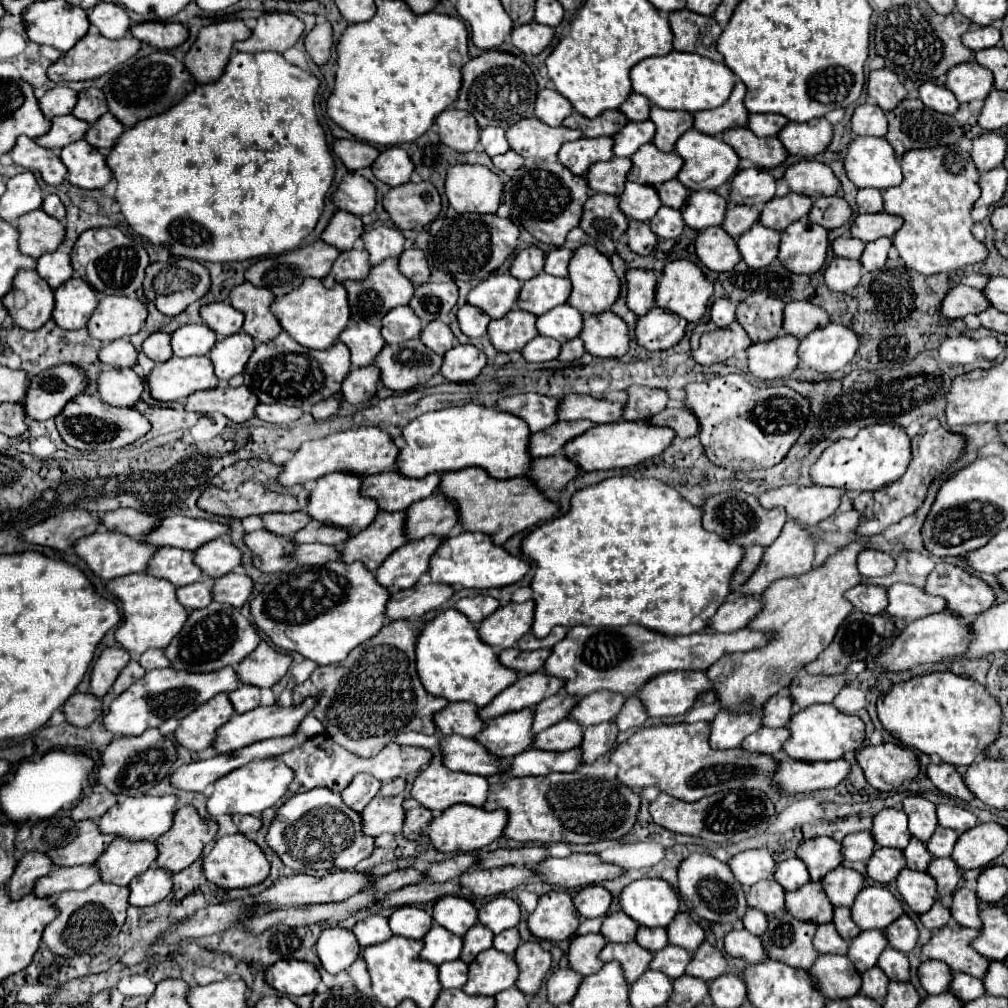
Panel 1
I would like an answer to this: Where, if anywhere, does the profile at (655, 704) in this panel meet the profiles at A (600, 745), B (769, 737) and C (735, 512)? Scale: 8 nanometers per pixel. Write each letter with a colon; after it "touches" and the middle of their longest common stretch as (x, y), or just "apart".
A: apart
B: apart
C: apart

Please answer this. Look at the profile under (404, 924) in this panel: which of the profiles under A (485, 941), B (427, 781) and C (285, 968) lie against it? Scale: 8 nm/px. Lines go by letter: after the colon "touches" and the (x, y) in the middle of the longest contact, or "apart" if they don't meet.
A: apart
B: apart
C: apart

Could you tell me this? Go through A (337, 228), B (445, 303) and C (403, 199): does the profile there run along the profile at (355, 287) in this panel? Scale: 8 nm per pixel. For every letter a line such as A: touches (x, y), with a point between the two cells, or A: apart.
A: apart
B: touches (413, 295)
C: apart

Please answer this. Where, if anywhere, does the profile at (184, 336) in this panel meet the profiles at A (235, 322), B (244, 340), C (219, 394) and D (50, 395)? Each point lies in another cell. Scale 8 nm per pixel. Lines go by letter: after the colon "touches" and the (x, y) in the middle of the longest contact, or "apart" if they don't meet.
A: touches (211, 329)
B: touches (213, 346)
C: apart
D: apart

